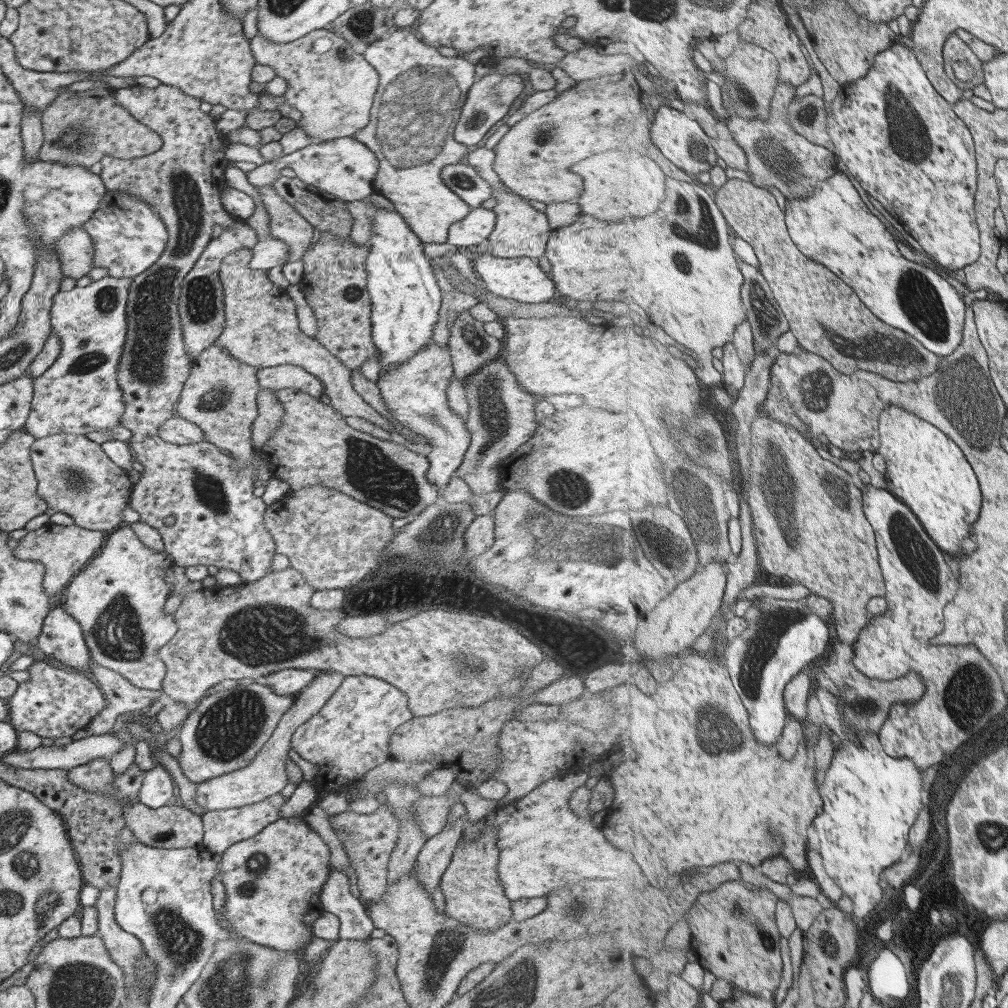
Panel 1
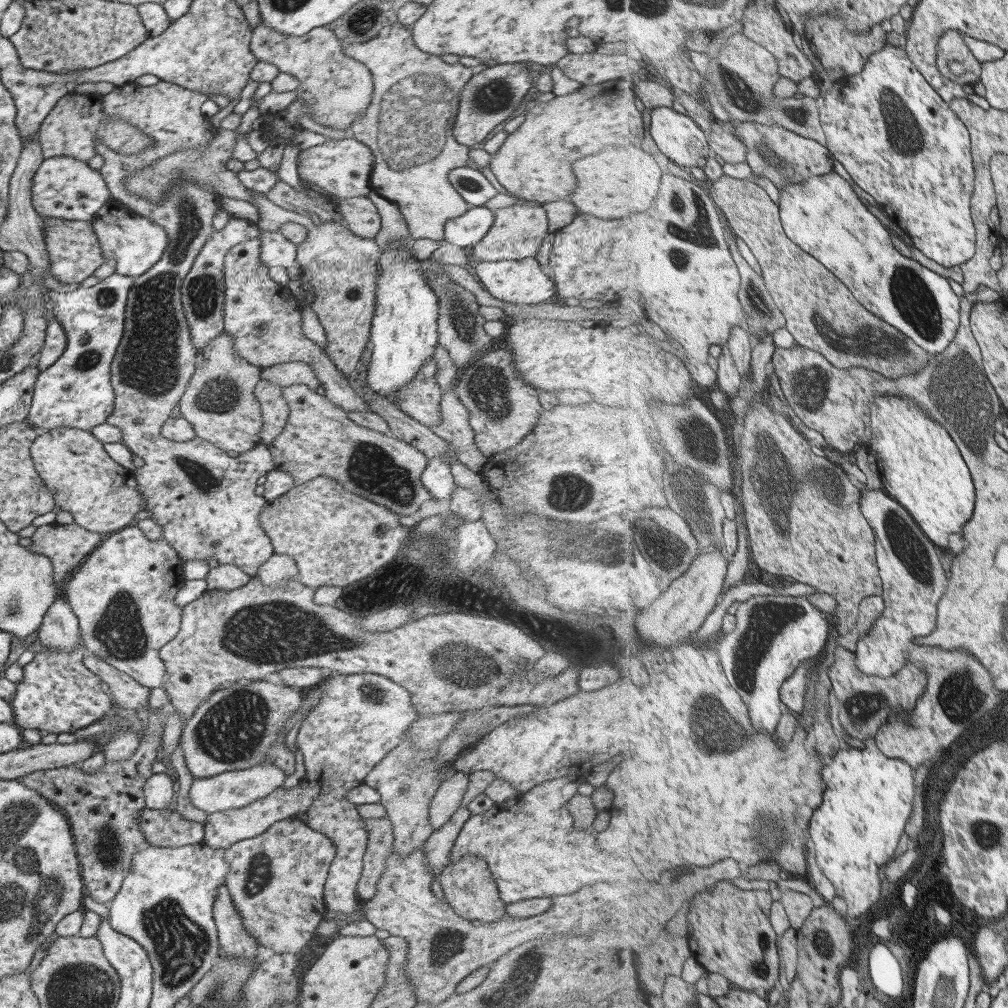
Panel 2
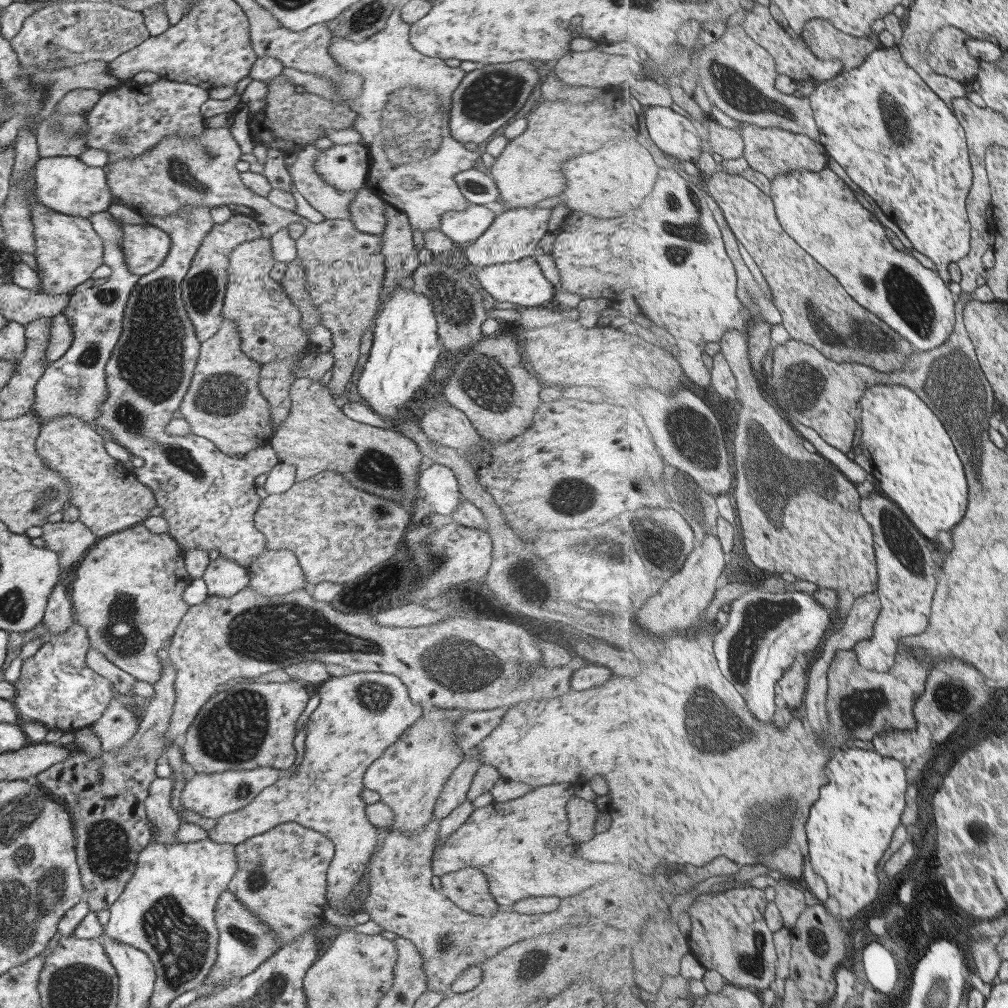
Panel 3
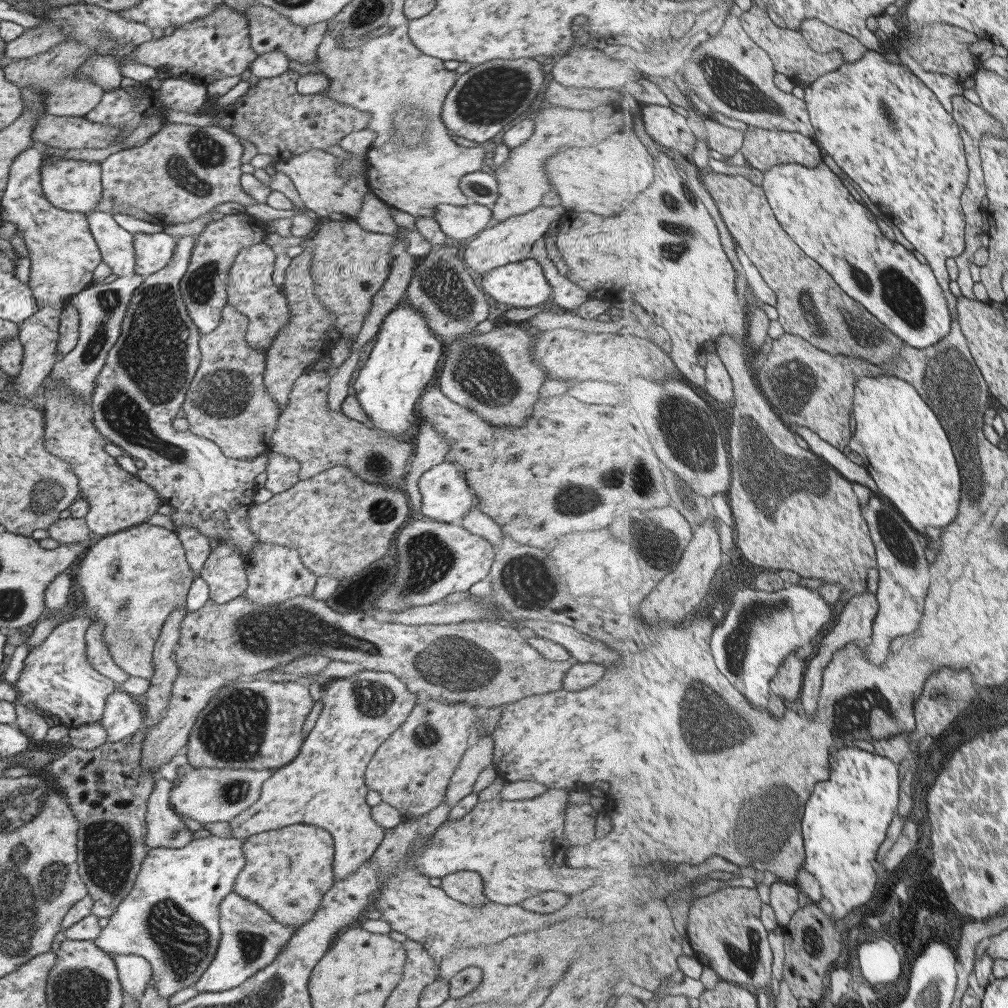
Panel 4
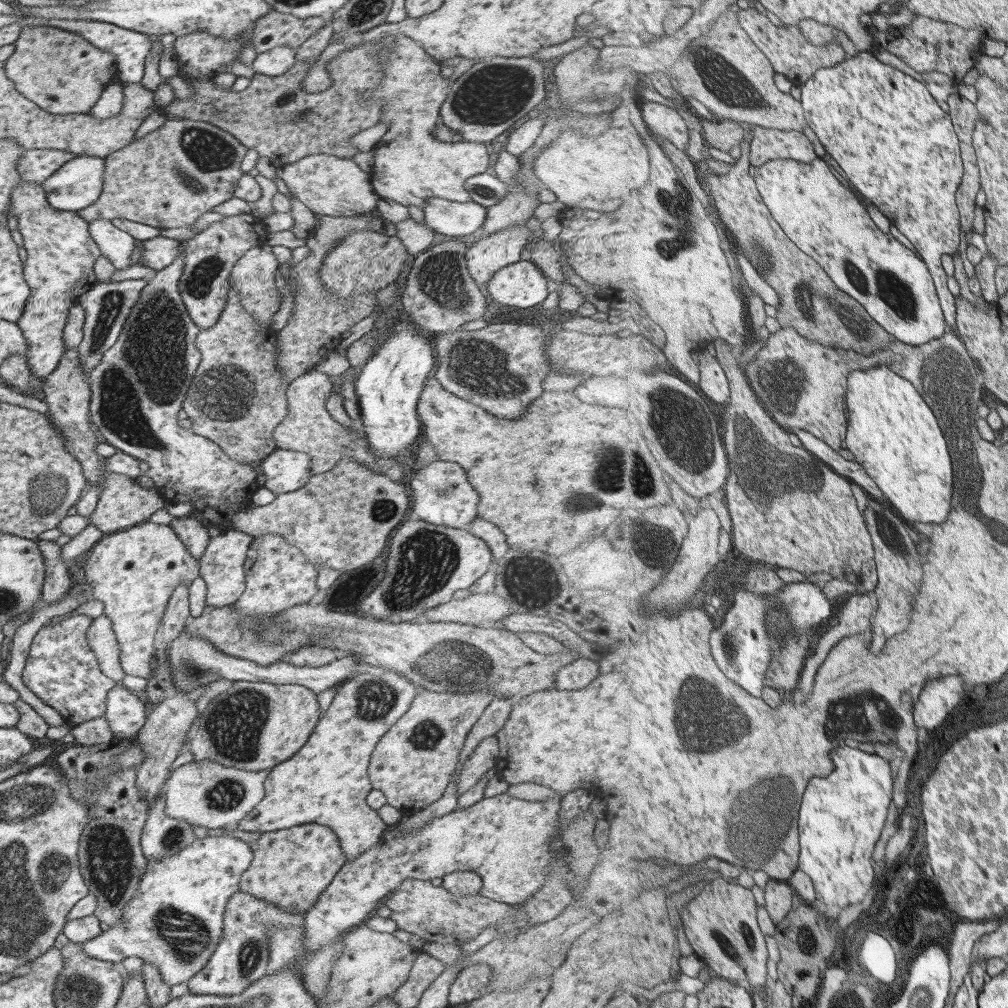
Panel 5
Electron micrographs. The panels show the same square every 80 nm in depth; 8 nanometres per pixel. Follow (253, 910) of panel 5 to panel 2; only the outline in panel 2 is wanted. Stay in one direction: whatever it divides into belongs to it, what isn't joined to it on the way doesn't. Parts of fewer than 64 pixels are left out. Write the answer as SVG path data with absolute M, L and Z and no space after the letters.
M224 884L215 889L212 918L218 934L219 953L226 959L250 959L257 956L258 942L249 936L241 924Z

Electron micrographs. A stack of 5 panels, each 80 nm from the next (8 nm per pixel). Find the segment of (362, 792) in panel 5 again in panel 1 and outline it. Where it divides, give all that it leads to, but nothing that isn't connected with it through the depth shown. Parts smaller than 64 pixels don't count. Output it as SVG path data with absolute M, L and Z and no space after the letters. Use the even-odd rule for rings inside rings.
M371 675L343 676L340 685L330 695L327 702L301 726L298 726L291 735L290 747L293 752L307 762L318 766L319 774L315 781L319 782L318 795L341 792L348 789L359 778L367 774L374 766L389 760L388 740L394 730L407 722L412 716L407 708L407 697L391 683L383 682ZM277 793L271 794L271 796L265 798L263 801L248 806L205 812L200 818L203 829L201 847L206 849L211 854L217 854L220 856L229 846L235 845L235 842L252 838L255 834L261 832L260 830L264 826L279 820L280 807L286 801L287 799ZM331 867L320 890L319 900L322 911L333 914L338 919L339 938L343 940L368 938L374 926L367 916L366 903L351 895L345 874Z

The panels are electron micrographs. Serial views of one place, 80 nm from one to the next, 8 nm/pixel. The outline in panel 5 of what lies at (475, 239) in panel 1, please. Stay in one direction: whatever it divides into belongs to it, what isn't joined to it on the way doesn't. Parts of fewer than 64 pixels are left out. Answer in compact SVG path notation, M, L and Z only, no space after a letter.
M428 198L421 210L428 228L456 238L471 237L486 217L486 208L471 200L453 202L442 198Z

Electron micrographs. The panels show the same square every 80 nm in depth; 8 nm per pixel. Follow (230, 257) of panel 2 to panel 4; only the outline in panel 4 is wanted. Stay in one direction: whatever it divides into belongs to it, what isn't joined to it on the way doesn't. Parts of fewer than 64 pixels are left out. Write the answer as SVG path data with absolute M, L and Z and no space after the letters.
M263 240L241 248L235 255L226 278L226 304L231 305L237 313L243 314L247 319L245 343L263 353L271 346L279 329L289 323L289 308L285 295L271 281L275 255L275 249L265 244Z

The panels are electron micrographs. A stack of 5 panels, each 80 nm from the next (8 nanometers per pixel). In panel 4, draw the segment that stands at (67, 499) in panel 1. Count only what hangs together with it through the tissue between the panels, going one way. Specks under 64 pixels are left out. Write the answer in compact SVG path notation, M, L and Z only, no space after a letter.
M45 379L45 407L44 407L44 428L43 446L52 456L56 456L68 464L68 468L76 476L78 486L78 498L84 498L88 502L87 514L84 516L86 528L98 538L113 533L118 533L128 527L134 527L145 523L148 518L163 503L157 493L144 482L141 482L136 475L129 474L116 463L116 460L108 455L104 447L109 444L99 432L93 427L88 415L88 407L76 394L72 394L62 382L48 384Z

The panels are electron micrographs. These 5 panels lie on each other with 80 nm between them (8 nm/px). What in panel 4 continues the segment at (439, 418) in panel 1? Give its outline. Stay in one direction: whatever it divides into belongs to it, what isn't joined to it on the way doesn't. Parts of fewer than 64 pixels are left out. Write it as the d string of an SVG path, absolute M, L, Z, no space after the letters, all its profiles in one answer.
M445 460L423 472L417 486L421 494L420 518L458 524L471 506L475 506L463 475Z

